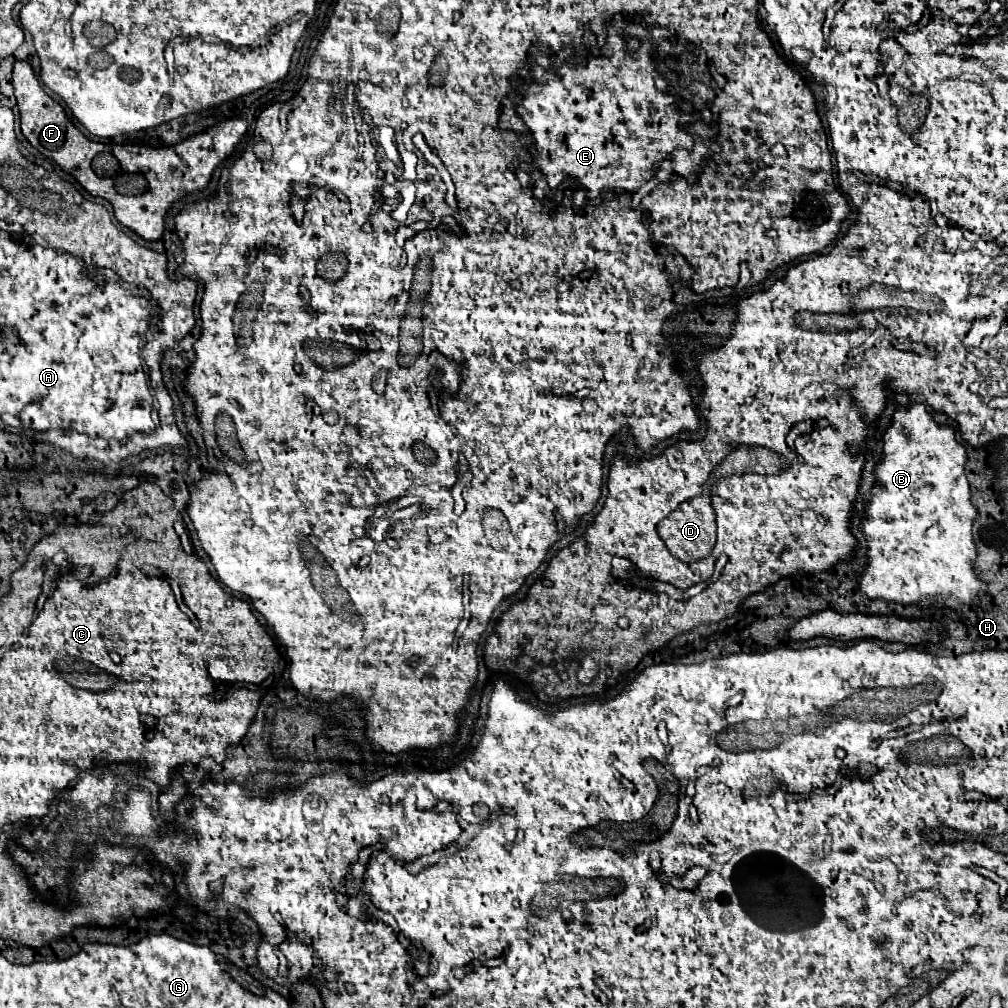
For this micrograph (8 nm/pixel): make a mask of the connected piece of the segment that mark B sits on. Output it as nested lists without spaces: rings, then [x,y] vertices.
[[[914,404],[910,408],[898,408],[896,410],[892,426],[884,434],[884,458],[882,458],[882,462],[874,470],[878,482],[872,488],[872,502],[868,504],[866,518],[862,520],[864,536],[866,536],[866,542],[868,542],[868,556],[870,556],[870,560],[868,560],[868,566],[864,570],[864,576],[858,578],[858,584],[860,584],[860,590],[868,598],[886,598],[886,600],[898,602],[898,604],[914,604],[922,596],[938,596],[938,594],[940,596],[954,596],[954,598],[958,598],[962,602],[972,602],[976,598],[986,598],[988,596],[986,584],[976,576],[974,566],[972,566],[972,560],[976,558],[976,546],[974,546],[974,540],[972,540],[972,522],[978,516],[978,512],[976,512],[976,508],[970,502],[970,484],[968,484],[968,480],[964,476],[964,464],[966,464],[966,450],[964,450],[964,446],[960,446],[956,442],[954,430],[948,428],[948,426],[938,426],[934,422],[934,418],[930,416],[930,412],[926,410],[926,406]]]

